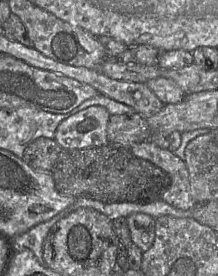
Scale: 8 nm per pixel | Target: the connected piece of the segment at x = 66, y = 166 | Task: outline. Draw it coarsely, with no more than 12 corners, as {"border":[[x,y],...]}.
{"border":[[129,148],[63,149],[61,195],[152,203],[169,174]]}

